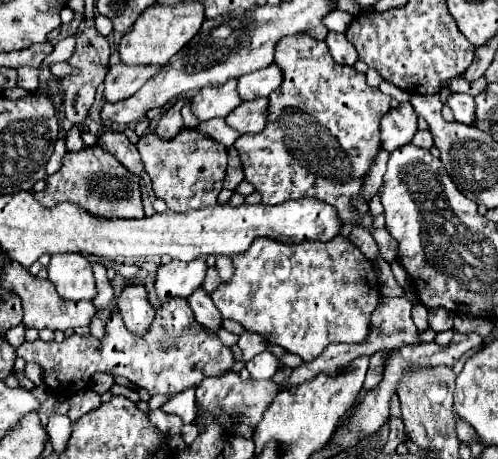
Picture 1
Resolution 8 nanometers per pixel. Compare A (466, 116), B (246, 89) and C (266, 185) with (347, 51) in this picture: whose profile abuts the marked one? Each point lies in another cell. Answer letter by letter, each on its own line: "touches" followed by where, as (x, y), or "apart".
A: apart
B: apart
C: touches (334, 59)

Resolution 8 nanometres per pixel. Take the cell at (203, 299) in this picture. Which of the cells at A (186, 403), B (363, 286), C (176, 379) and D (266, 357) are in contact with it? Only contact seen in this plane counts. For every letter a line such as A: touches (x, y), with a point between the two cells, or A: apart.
A: apart
B: touches (216, 306)
C: touches (196, 320)
D: apart

